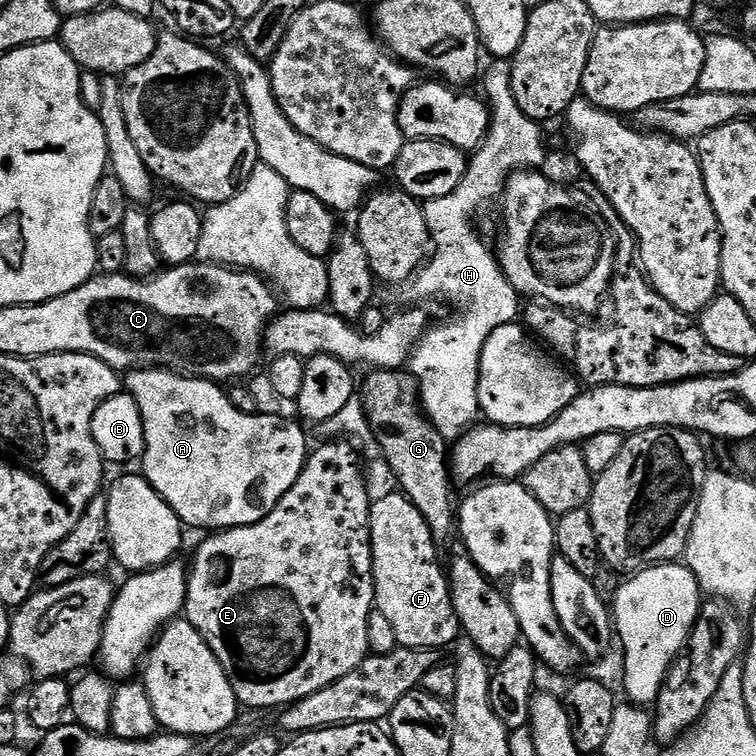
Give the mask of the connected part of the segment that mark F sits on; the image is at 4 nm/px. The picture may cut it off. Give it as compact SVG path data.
M393 490L389 496L375 497L370 510L370 538L372 539L372 577L376 591L375 611L383 614L394 629L394 638L401 648L426 648L441 650L457 643L462 629L460 619L452 605L452 589L448 586L448 578L442 567L442 560L436 557L438 545L430 534L430 526L426 526L426 518L418 514L418 510L399 490Z

